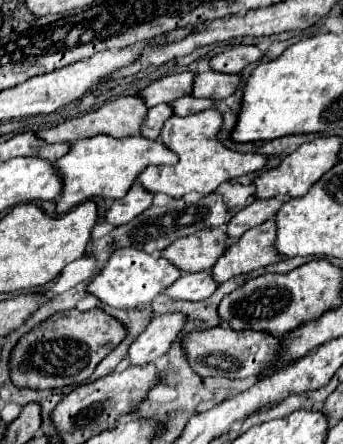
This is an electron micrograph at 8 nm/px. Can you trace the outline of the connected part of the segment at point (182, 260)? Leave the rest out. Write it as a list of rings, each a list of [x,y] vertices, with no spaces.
[[[205,228],[175,240],[167,250],[163,250],[163,258],[183,272],[211,270],[211,264],[215,264],[223,254],[223,248],[227,248],[227,238],[229,236],[221,228]]]

